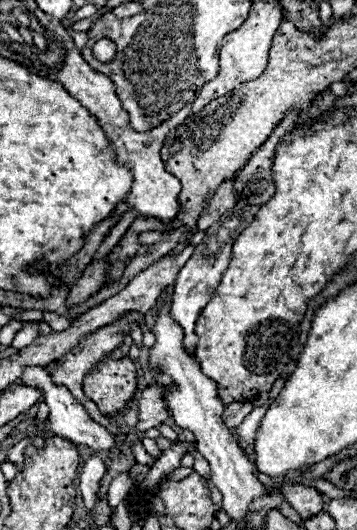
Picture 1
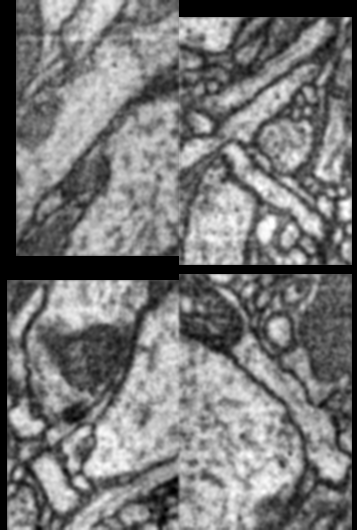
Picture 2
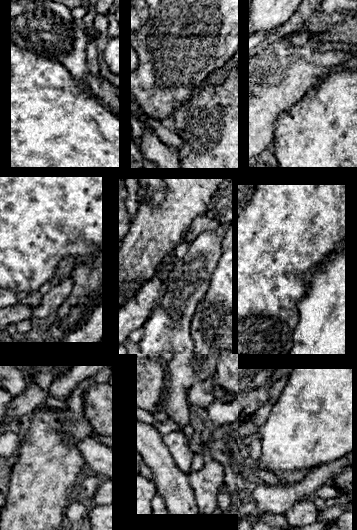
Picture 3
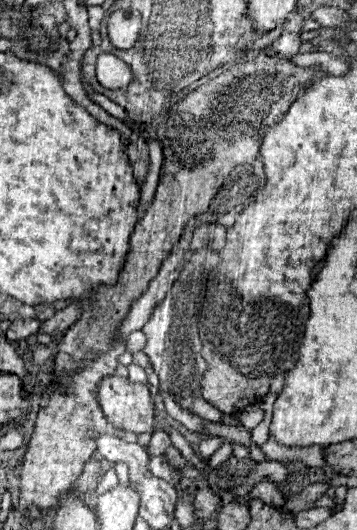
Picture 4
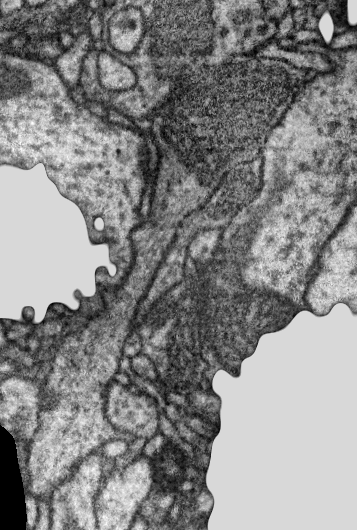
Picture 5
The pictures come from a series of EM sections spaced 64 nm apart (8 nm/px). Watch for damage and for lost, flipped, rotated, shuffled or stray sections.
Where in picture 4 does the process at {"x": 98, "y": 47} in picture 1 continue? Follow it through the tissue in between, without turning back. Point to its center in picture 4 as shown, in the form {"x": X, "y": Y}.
{"x": 113, "y": 73}

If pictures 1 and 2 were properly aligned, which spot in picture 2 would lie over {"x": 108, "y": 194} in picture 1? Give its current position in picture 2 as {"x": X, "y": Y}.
{"x": 281, "y": 467}

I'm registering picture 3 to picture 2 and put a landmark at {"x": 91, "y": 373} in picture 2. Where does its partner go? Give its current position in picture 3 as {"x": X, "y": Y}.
{"x": 257, "y": 374}

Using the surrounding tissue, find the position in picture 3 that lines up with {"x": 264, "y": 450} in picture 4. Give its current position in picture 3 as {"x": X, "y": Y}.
{"x": 258, "y": 465}

